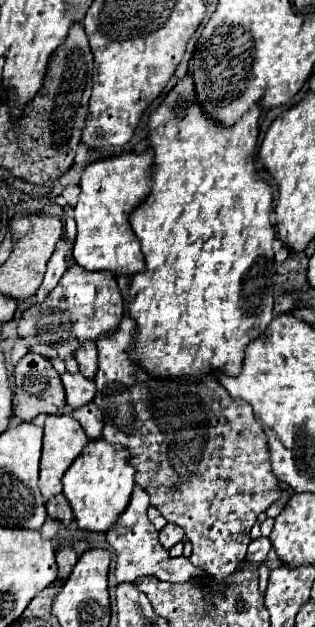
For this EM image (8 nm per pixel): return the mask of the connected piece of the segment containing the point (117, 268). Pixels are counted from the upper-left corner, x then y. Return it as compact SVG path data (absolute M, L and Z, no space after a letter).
M151 149L143 153L121 151L117 155L109 155L87 165L87 169L83 171L79 183L81 187L79 201L73 209L73 217L77 221L77 241L73 257L77 265L81 265L83 269L127 275L143 271L141 245L129 225L129 215L149 195L151 159L153 159Z

